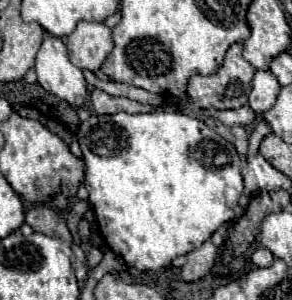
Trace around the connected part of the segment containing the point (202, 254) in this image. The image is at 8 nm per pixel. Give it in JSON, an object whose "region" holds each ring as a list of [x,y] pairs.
{"region":[[[207,240],[201,248],[195,248],[187,254],[187,262],[181,268],[181,278],[185,282],[193,282],[193,280],[203,278],[211,270],[213,260],[215,260],[215,246],[213,246],[213,242]]]}

